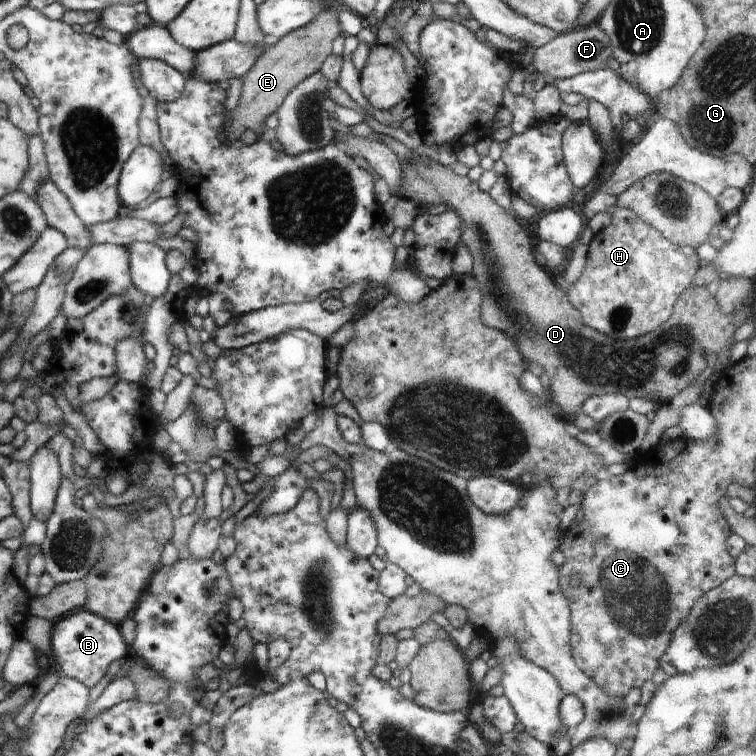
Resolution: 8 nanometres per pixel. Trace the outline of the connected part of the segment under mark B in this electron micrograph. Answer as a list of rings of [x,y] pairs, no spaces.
[[[85,609],[68,614],[53,625],[51,658],[61,676],[79,680],[90,690],[94,688],[112,662],[125,659],[131,648],[124,641],[120,626]]]

